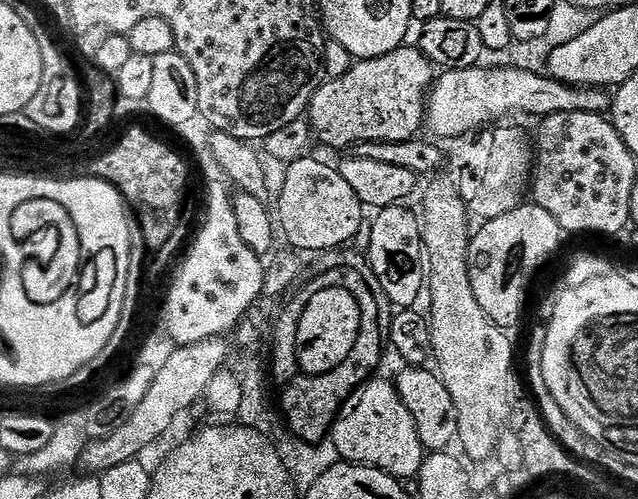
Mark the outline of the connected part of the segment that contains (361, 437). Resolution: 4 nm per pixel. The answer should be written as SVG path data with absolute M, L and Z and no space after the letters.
M384 377L369 379L350 396L346 405L340 410L335 425L332 426L330 443L336 446L336 451L340 454L339 458L343 462L355 463L361 467L373 467L401 481L415 480L426 458L424 446L418 437L418 429L414 425L414 417L410 417L410 409L406 409L406 405L402 403L395 382Z

